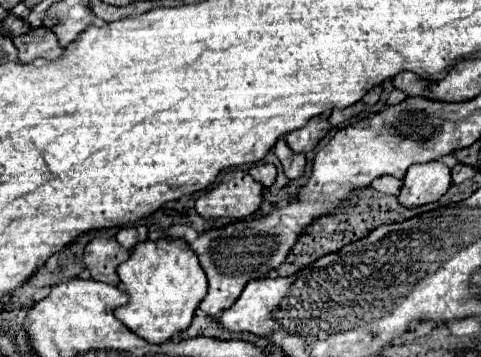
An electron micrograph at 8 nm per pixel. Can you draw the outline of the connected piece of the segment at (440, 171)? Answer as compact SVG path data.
M442 160L416 164L404 176L404 186L398 194L398 202L408 208L436 202L442 194L446 194L450 184L450 168Z

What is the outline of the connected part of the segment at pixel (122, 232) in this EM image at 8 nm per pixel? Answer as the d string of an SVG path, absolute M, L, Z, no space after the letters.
M144 226L120 228L120 230L118 230L118 234L116 234L116 240L118 240L124 248L128 248L128 250L132 250L136 244L144 242L146 238L148 238L148 230L146 230Z

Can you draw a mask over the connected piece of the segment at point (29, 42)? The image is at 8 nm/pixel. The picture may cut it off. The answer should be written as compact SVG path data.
M46 26L34 28L18 38L14 38L14 44L18 46L18 58L20 62L28 64L36 58L46 58L46 60L56 60L62 56L64 46L60 46L58 38L54 36L54 32Z

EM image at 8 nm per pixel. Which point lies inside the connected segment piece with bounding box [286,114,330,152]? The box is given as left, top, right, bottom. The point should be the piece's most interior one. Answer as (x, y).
(304, 139)

